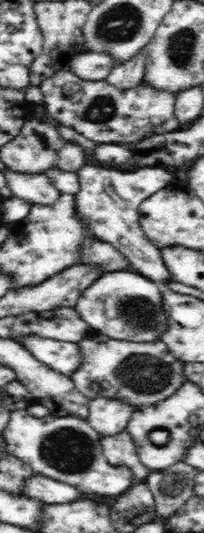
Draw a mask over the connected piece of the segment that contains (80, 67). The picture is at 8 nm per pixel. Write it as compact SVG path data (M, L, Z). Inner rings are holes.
M104 52L78 54L72 57L69 64L73 75L87 81L106 81L116 66L119 66L118 60L114 60L110 54Z

